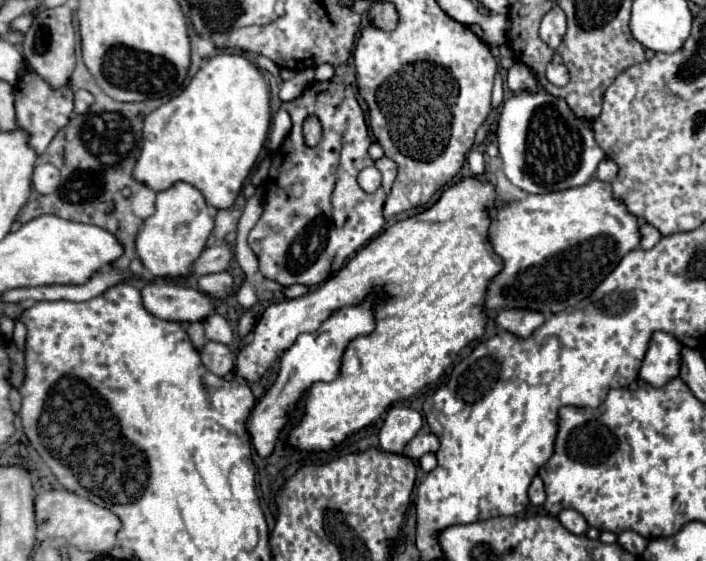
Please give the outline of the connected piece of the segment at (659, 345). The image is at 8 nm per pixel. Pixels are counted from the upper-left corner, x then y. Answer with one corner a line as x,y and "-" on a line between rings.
656,331
650,339
646,357
642,361
640,377
654,387
662,387
670,379
678,377
680,349
682,349
682,345
676,337
672,337
670,333
664,333
664,331

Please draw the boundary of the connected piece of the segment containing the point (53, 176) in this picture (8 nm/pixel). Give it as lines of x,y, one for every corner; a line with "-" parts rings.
40,163
36,167
36,171
34,171
32,185
42,195
54,193
58,189
58,185
60,185
60,169
50,165
50,163

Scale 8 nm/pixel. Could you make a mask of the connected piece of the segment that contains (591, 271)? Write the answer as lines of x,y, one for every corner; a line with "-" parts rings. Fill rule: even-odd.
592,179
582,187
570,191
528,195
524,199
510,199
488,207
490,231
488,241
494,253
502,259
502,271
490,279
488,295
484,299
484,311
502,309
528,309
542,315
554,315
586,299
600,283
614,271
626,253
638,249
638,219
612,197
610,183

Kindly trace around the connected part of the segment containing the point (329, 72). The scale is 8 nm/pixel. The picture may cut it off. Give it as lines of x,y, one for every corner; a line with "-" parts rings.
322,63
314,69
314,81
330,81
334,77
334,67
330,63

